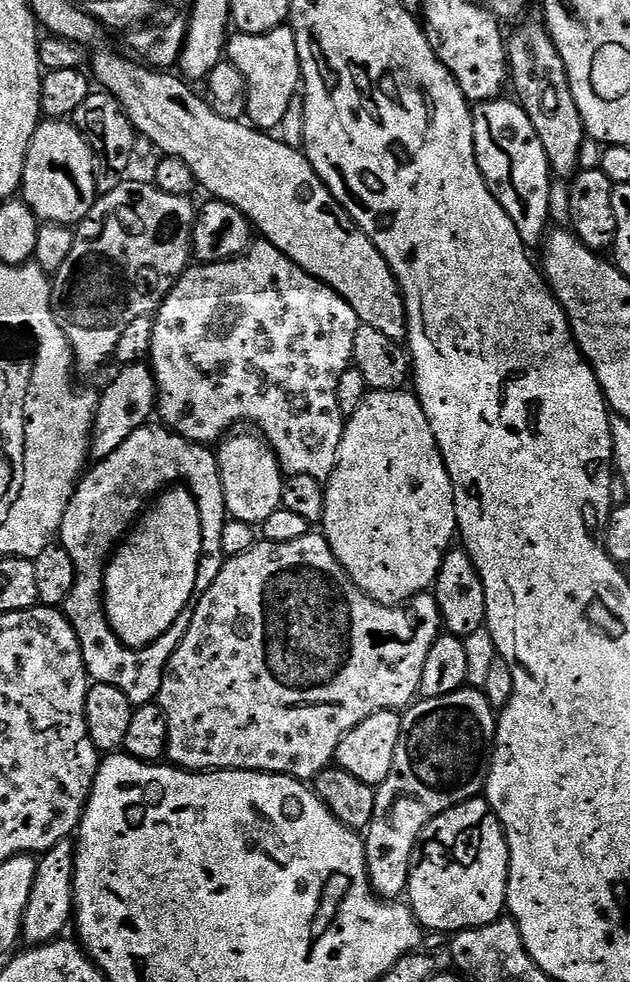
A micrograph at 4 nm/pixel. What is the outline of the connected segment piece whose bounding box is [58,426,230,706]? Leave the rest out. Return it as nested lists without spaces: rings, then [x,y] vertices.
[[[163,426],[152,427],[134,430],[114,454],[83,473],[62,514],[58,533],[60,547],[70,554],[70,562],[74,562],[74,586],[70,586],[70,594],[66,594],[62,611],[76,631],[89,681],[122,690],[133,706],[151,704],[159,697],[166,666],[182,638],[186,638],[186,630],[190,630],[192,608],[184,608],[182,614],[174,618],[170,630],[163,632],[152,644],[129,648],[120,643],[115,635],[109,634],[104,614],[104,569],[114,549],[137,523],[153,497],[169,486],[183,485],[196,500],[202,526],[200,565],[192,591],[193,601],[197,601],[214,586],[214,578],[218,578],[222,570],[226,559],[222,550],[222,526],[230,519],[226,494],[222,494],[222,474],[218,470],[216,452],[209,445],[184,440]]]

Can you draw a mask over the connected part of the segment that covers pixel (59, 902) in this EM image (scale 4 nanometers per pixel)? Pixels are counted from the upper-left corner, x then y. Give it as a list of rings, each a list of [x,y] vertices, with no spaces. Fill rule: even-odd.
[[[71,839],[56,843],[36,861],[34,884],[30,890],[30,900],[26,902],[26,912],[22,918],[20,935],[28,946],[49,944],[61,935],[64,927],[69,927],[73,917],[72,874],[74,872],[75,845]]]

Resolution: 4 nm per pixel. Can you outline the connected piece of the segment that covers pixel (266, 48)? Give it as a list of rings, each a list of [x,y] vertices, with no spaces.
[[[281,26],[268,33],[250,34],[237,31],[229,39],[226,49],[227,59],[246,78],[248,87],[248,111],[246,120],[251,127],[261,130],[276,130],[288,116],[292,99],[297,99],[302,88],[300,59],[296,34],[291,27]]]

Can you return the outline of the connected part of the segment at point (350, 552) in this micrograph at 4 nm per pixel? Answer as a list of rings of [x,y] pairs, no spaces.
[[[397,390],[395,392],[369,391],[368,396],[362,402],[362,406],[358,406],[358,410],[352,416],[347,417],[336,465],[331,476],[324,484],[322,534],[327,538],[334,558],[338,558],[338,562],[346,570],[348,577],[358,586],[358,590],[365,592],[374,602],[389,606],[403,606],[409,600],[413,600],[415,596],[419,596],[421,592],[427,592],[435,585],[436,575],[442,566],[442,558],[453,547],[457,532],[454,490],[450,482],[450,474],[446,470],[444,459],[438,450],[434,434],[430,430],[430,422],[426,422],[426,414],[422,410],[420,400],[408,390]]]

